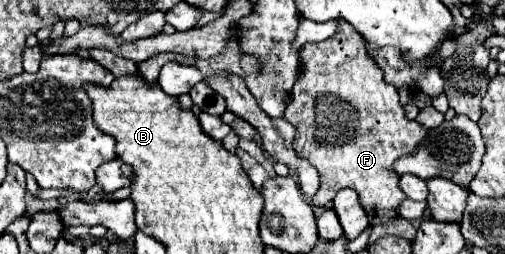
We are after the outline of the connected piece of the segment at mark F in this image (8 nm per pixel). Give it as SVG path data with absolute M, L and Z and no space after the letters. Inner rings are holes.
M342 20L342 28L338 28L330 40L306 44L306 48L300 52L300 64L302 72L292 88L292 102L286 108L284 118L296 126L296 154L308 160L320 172L320 188L312 202L320 208L332 208L334 196L344 188L352 188L358 194L370 224L388 224L390 220L398 218L398 206L402 200L406 200L406 194L398 186L400 176L392 166L400 156L412 154L422 144L428 130L404 116L398 90L384 82L382 70L370 60L370 56L366 56L364 38L348 22Z

